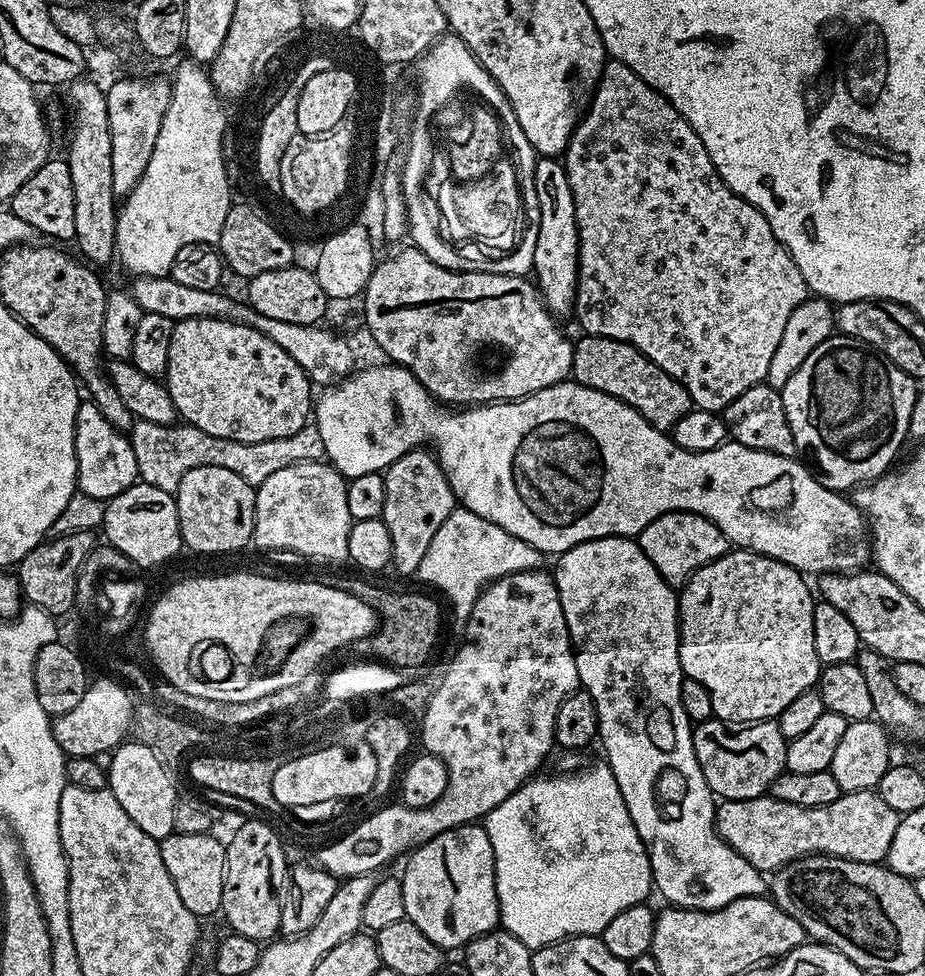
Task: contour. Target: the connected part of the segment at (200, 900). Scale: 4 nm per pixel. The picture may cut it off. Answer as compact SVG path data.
M175 831L160 841L162 862L174 882L174 890L178 890L178 898L182 898L186 910L190 910L190 914L198 918L217 915L222 906L226 848L214 837L212 834L182 834Z

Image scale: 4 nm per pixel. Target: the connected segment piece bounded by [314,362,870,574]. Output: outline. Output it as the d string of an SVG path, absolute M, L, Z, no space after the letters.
M384 362L381 368L364 368L361 372L359 370L353 371L343 380L325 387L321 392L324 393L321 396L319 393L314 404L314 423L322 438L327 463L331 464L341 476L351 478L358 474L383 473L385 468L390 467L398 458L402 458L402 454L427 446L442 466L453 494L463 507L470 509L474 514L478 514L478 518L486 518L486 522L494 522L494 526L502 526L502 530L506 530L506 534L514 534L514 538L522 538L522 542L534 546L541 554L548 554L548 552L559 554L587 540L597 540L607 536L636 538L639 537L641 530L651 520L662 514L667 512L693 512L699 516L705 516L710 522L714 522L718 526L718 530L722 530L722 534L726 534L729 545L774 558L786 566L798 569L801 574L809 574L808 572L816 572L815 574L855 572L863 569L867 565L864 563L869 563L870 560L870 533L863 514L856 509L855 504L847 495L822 486L822 482L818 482L813 469L807 463L790 456L779 456L766 450L754 450L750 446L742 446L735 442L725 442L718 445L714 450L706 450L705 452L682 450L682 446L678 446L672 441L668 432L659 432L654 425L646 422L644 416L639 416L629 404L623 404L618 398L614 398L610 394L602 394L590 386L577 384L571 378L554 386L546 386L542 390L538 390L529 396L523 396L522 399L515 402L493 402L479 406L468 406L463 410L453 410L451 407L441 404L436 397L431 396L422 386L422 382L418 382L418 378L408 368L401 368L395 362Z

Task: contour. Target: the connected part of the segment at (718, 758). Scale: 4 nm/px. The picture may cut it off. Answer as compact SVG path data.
M713 718L693 727L692 741L698 766L702 766L713 797L720 800L749 800L765 795L786 771L788 741L775 720L730 725Z

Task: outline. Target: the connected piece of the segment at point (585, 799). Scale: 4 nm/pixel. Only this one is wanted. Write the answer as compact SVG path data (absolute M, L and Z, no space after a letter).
M599 763L560 774L564 776L533 778L506 802L494 806L482 821L490 846L494 846L500 924L529 950L569 936L600 936L622 910L645 903L648 891L653 891L648 851L634 830L634 822L630 822L614 774L607 763Z

